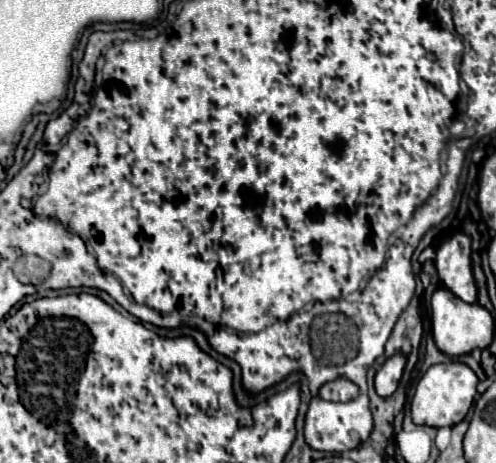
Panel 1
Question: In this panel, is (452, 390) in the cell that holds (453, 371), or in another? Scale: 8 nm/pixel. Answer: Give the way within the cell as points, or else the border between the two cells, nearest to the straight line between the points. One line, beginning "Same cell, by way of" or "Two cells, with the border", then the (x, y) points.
Same cell, by way of (445, 387)

